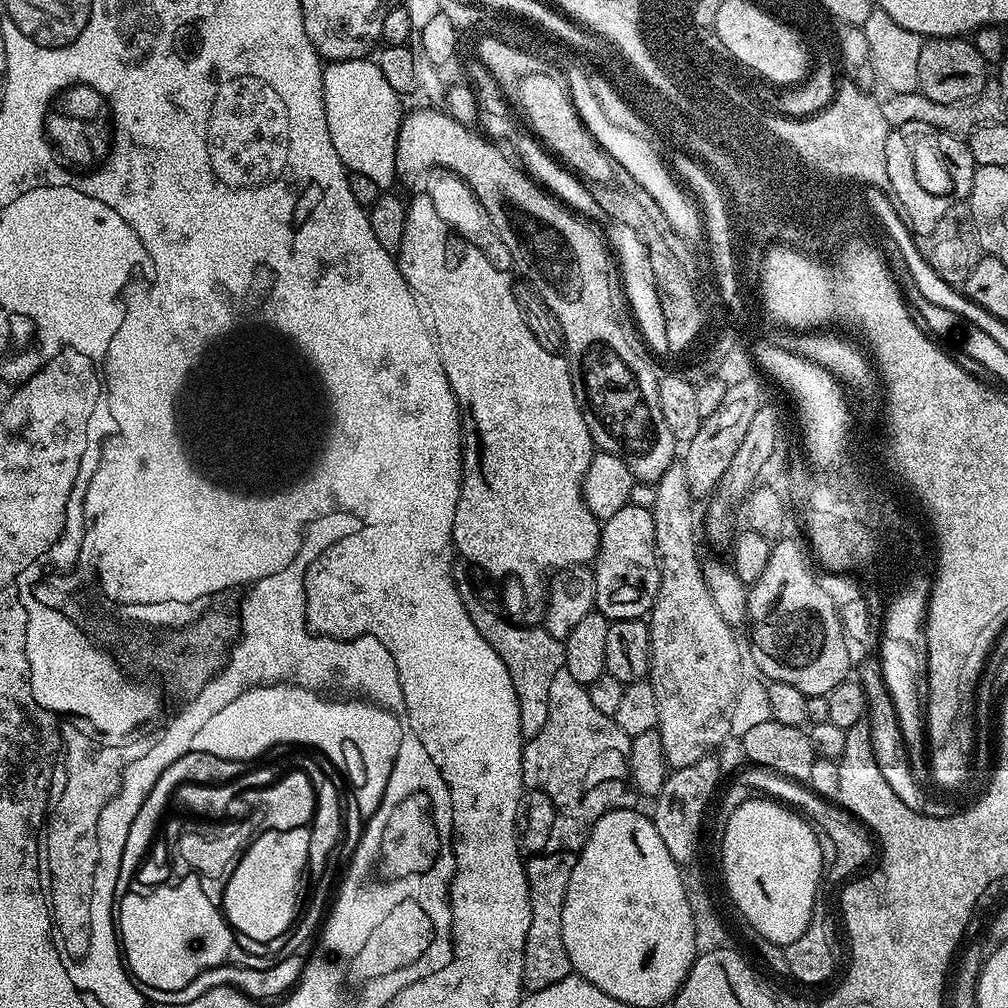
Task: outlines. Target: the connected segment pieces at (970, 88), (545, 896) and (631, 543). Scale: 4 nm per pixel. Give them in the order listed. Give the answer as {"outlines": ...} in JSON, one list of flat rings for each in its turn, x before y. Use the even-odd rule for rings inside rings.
{"outlines":[[[938,36,923,41,918,56,919,91,938,103,968,102,985,91,989,61,976,49,971,39,960,36]],[[546,852,527,857,524,873,528,879,530,898,530,930,526,930,524,947,524,987,528,992,546,990,554,982,562,982,572,972,572,963,562,946,562,906,566,898,566,886,570,886,570,874,576,865,573,853]],[[629,502,609,520,603,521,600,530,600,548,594,561,594,608,609,622,614,620,639,620,647,617,656,600,660,585,660,562,656,559,655,526,651,507]]]}

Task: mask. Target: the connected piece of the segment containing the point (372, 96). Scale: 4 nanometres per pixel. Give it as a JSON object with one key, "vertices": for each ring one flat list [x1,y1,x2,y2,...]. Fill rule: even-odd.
{"vertices":[[371,59,338,60,324,68,324,109,326,126,330,130,330,142,338,150,345,168,351,172,366,174,377,189,388,190,392,179,397,179,396,147,400,133,401,93,386,82,379,63]]}

